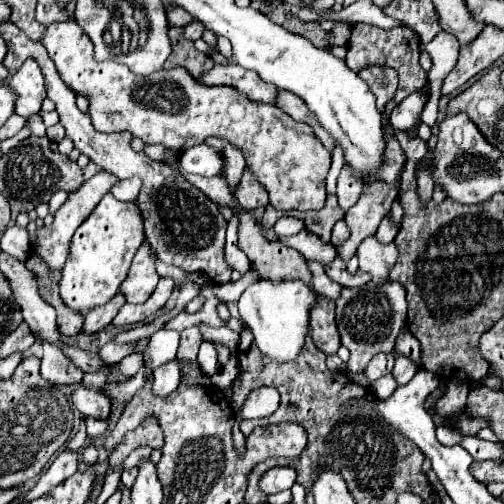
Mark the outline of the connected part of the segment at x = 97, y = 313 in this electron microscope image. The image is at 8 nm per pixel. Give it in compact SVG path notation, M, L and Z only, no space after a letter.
M118 293L112 301L108 301L106 305L100 305L100 309L92 309L92 313L86 315L82 333L92 335L92 333L98 333L98 331L102 331L104 327L108 327L108 325L112 323L112 319L116 317L116 313L122 309L124 303L126 303L124 297L120 297L120 293Z

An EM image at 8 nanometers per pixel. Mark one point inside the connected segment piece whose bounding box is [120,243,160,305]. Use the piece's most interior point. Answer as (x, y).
(142, 278)

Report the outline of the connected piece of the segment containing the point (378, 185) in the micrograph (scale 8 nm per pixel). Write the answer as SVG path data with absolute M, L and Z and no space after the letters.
M382 181L364 185L358 203L352 209L348 209L344 217L352 229L352 237L338 247L338 253L344 261L348 261L356 253L358 245L368 235L376 233L380 221L390 213L390 207L396 201L396 197L398 197L396 185L388 185Z

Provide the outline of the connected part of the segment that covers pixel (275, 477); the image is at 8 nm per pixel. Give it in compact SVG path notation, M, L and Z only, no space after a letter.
M274 467L260 479L260 489L264 493L278 493L290 489L296 483L296 469L292 467Z

